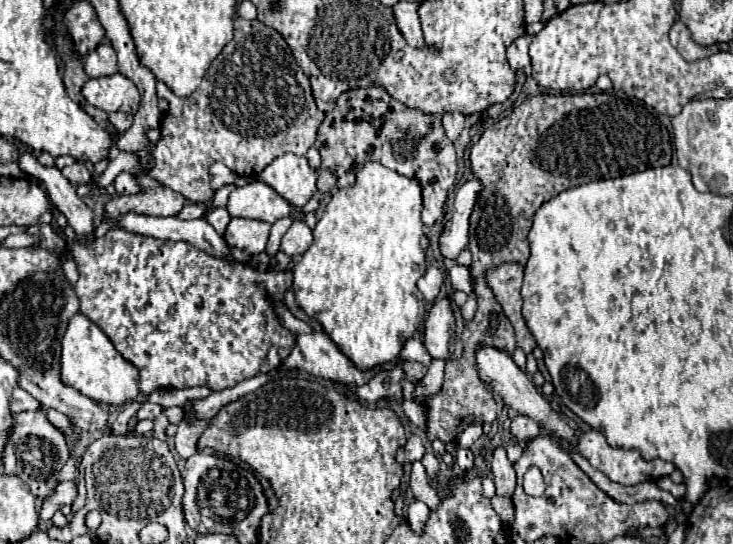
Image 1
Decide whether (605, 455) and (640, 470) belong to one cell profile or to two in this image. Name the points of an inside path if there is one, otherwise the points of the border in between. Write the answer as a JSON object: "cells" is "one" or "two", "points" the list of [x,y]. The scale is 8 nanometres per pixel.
{"cells":"one","points":[[620,473],[628,466]]}

